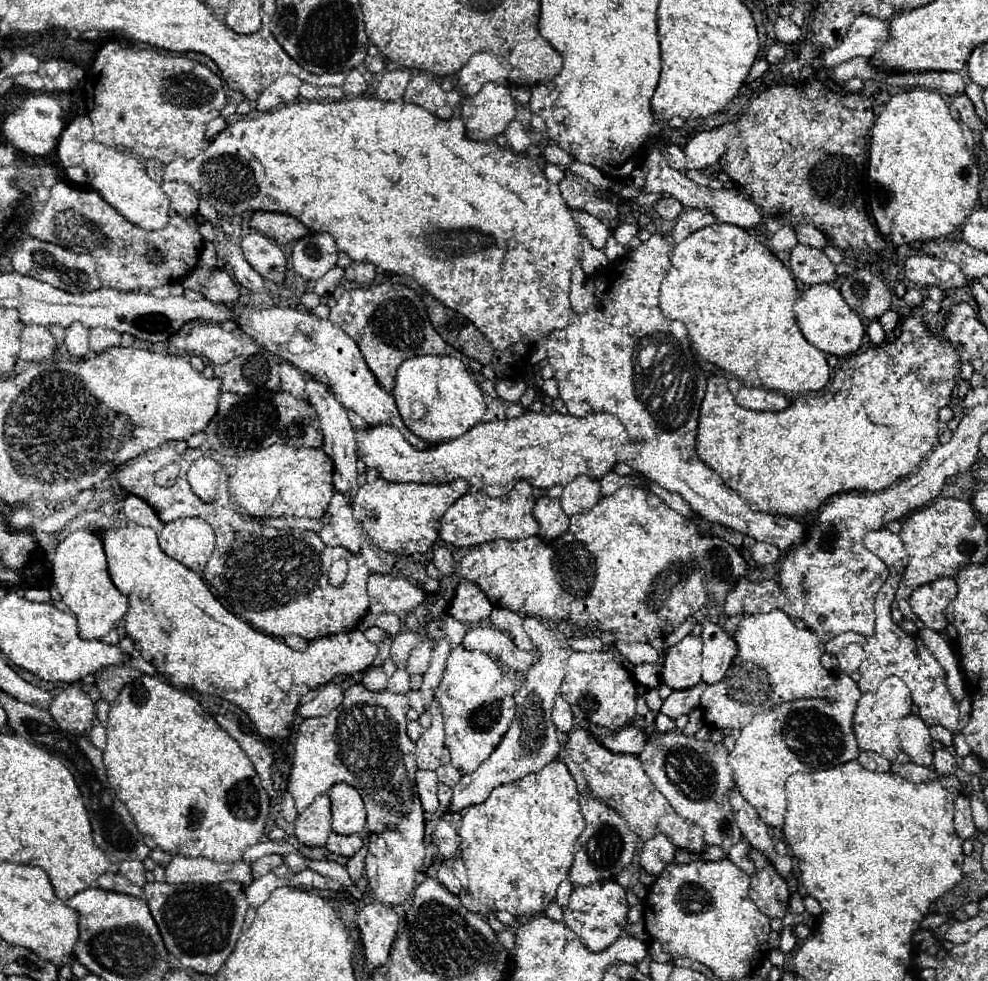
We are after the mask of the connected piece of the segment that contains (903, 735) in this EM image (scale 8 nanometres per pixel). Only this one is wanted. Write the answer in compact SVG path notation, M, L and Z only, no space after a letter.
M906 716L898 726L900 748L910 756L912 762L920 766L932 766L932 750L930 750L930 734L922 718Z

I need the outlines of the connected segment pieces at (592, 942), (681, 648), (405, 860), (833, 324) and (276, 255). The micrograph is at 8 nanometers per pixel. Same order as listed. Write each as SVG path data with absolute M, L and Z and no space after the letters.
M598 880L598 882L592 882L590 886L576 886L570 896L570 902L566 904L566 910L570 910L572 916L564 916L564 924L592 952L600 952L612 942L616 942L620 936L624 936L624 928L628 924L626 890L614 880Z
M686 636L678 644L664 648L664 668L662 680L672 690L690 688L700 682L700 650L702 642L698 636Z
M386 828L382 832L370 834L368 836L368 856L366 856L366 880L368 886L372 888L374 896L388 906L396 906L406 902L406 898L412 894L414 890L414 862L410 858L410 852L406 848L406 842L402 840L402 836L394 830L394 828Z
M814 284L810 286L794 304L794 314L798 320L798 326L806 340L822 350L824 354L834 356L848 356L854 354L862 342L864 342L864 326L858 318L858 314L848 306L848 302L842 298L840 290L836 290L830 284Z
M254 232L242 238L244 258L268 280L282 284L286 280L286 256L268 236Z

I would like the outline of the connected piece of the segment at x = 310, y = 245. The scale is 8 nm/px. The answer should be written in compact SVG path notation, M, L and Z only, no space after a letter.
M310 232L293 246L290 266L304 280L318 280L336 266L338 248L330 234Z

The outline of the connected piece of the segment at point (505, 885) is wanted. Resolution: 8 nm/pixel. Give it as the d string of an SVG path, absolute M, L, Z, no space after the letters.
M552 760L540 772L532 772L516 782L496 786L486 802L470 806L458 826L458 852L456 858L468 868L470 894L490 910L506 910L512 916L536 916L554 900L556 888L566 880L572 866L572 850L584 830L578 810L578 788L566 764Z

